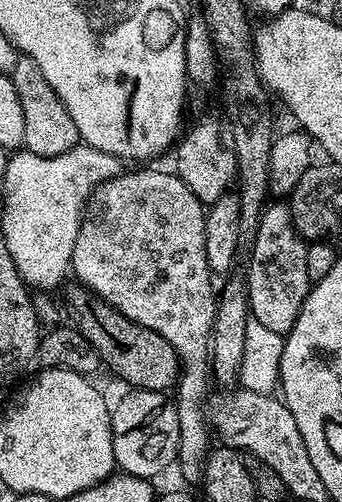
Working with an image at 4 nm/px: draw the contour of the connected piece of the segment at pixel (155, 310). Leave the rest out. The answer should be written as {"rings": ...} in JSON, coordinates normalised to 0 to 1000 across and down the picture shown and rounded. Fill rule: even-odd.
{"rings":[[[442,331],[398,333],[406,335],[398,343],[365,339],[327,359],[307,359],[298,367],[278,373],[278,380],[266,384],[266,396],[254,402],[254,418],[243,424],[243,440],[237,442],[237,458],[225,466],[225,482],[213,482],[208,542],[213,544],[216,556],[240,566],[243,572],[257,574],[275,590],[292,590],[319,612],[342,616],[365,633],[377,633],[389,641],[401,641],[412,649],[424,649],[436,657],[471,665],[471,673],[482,673],[482,681],[494,681],[494,689],[506,689],[506,697],[518,697],[526,731],[523,761],[506,775],[506,803],[515,813],[518,839],[526,851],[518,930],[523,928],[523,940],[535,946],[541,962],[579,966],[594,952],[594,922],[605,916],[608,898],[623,884],[623,861],[611,851],[611,821],[599,807],[611,797],[605,757],[611,765],[611,703],[617,699],[617,659],[623,657],[623,641],[629,639],[635,566],[626,566],[632,560],[623,556],[611,518],[599,514],[599,434],[605,432],[605,424],[596,406],[576,394],[576,386],[564,386],[564,378],[553,378],[553,371],[541,371],[541,363],[529,363],[529,355],[512,349],[509,341],[488,339],[488,343],[474,343],[465,335],[430,333]]]}

